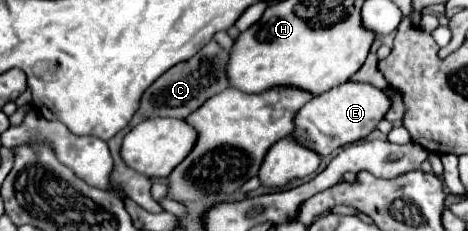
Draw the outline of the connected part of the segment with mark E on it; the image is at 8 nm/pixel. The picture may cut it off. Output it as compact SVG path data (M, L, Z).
M347 81L339 87L333 87L331 91L325 91L323 95L317 95L299 115L295 115L295 131L293 139L301 143L307 149L313 149L321 157L333 153L335 149L365 139L385 117L385 113L391 107L391 99L377 87L369 83L357 83Z

